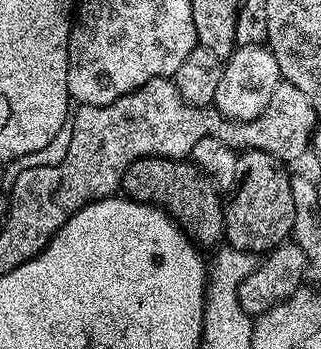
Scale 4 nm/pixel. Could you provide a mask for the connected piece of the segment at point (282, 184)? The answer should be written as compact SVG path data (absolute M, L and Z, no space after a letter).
M247 150L239 156L237 162L237 181L228 199L223 205L225 218L225 240L237 250L252 254L266 254L278 248L291 236L293 230L293 190L291 176L286 172L284 161L273 154L261 150Z

